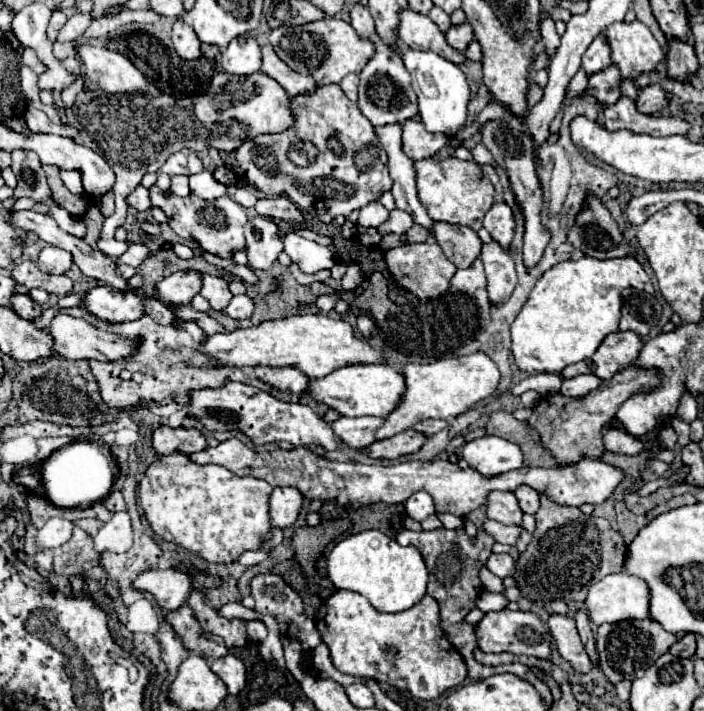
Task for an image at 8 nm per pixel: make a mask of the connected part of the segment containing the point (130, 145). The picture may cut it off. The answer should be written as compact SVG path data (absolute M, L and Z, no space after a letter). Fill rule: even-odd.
M218 72L212 76L208 82L208 88L202 94L196 96L174 96L166 94L164 90L156 90L154 94L108 94L100 88L96 90L82 90L78 92L72 108L68 110L68 120L72 126L78 128L82 144L92 148L96 154L100 154L108 166L116 174L114 182L114 198L116 198L116 210L110 218L104 220L102 226L102 238L114 238L114 230L124 224L126 220L126 196L140 184L142 176L146 172L156 172L164 166L166 158L178 150L192 150L192 152L202 152L204 148L216 148L224 152L232 152L240 148L246 140L256 138L258 134L270 134L270 132L280 132L288 130L292 126L292 114L288 114L288 94L284 88L268 78L262 72L250 74L250 76L234 76L226 72Z

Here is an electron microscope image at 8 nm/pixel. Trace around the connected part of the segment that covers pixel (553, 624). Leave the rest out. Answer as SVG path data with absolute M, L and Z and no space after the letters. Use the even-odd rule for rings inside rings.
M552 614L548 620L548 626L550 626L550 634L554 638L554 644L560 652L560 656L566 662L570 662L576 672L582 672L582 674L590 672L592 662L590 662L588 654L584 652L584 646L580 642L580 636L576 630L576 622L570 616Z

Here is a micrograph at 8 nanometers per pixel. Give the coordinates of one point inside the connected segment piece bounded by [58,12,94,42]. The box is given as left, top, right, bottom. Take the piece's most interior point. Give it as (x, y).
(77, 23)

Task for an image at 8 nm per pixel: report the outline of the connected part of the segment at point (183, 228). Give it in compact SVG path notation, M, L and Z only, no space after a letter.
M152 184L148 192L150 192L152 206L160 206L166 212L168 224L178 236L182 236L186 240L194 238L202 244L204 250L208 250L216 256L222 256L222 258L232 258L234 252L244 250L244 222L248 220L246 208L240 206L238 202L234 202L230 196L222 196L216 200L202 200L202 198L190 194L186 198L180 198L180 196L174 196L172 192L162 194L156 184Z

